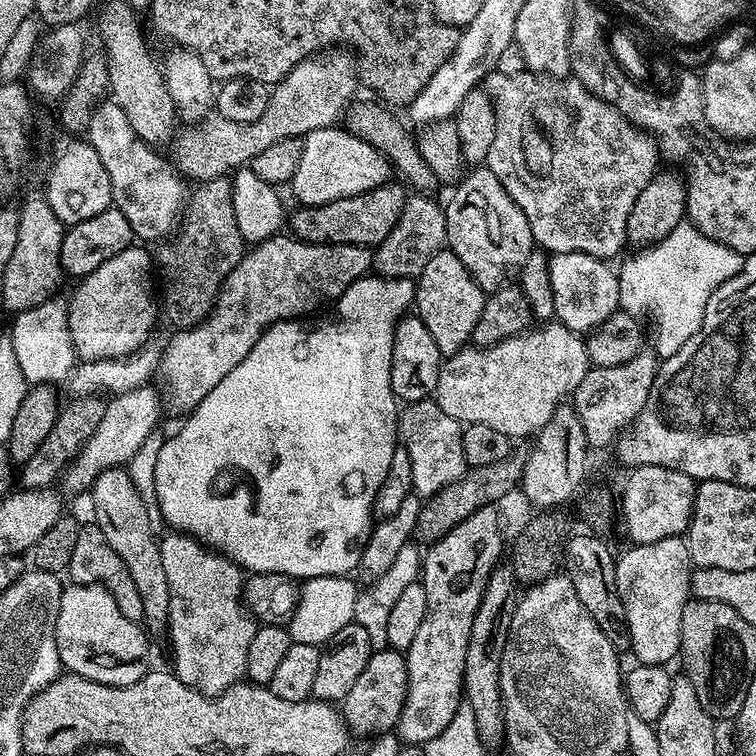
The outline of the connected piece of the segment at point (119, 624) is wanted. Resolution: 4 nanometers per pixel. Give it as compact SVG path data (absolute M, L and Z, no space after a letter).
M69 583L61 591L56 641L60 663L71 675L110 686L130 686L149 671L148 639L149 633L118 610L118 602L101 584Z

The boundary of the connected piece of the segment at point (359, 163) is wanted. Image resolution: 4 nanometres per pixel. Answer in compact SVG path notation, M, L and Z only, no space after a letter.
M333 126L314 130L302 139L302 158L290 182L290 189L300 199L301 205L325 204L338 198L357 196L389 183L391 176L388 175L393 175L394 169L388 157L348 131L347 127Z

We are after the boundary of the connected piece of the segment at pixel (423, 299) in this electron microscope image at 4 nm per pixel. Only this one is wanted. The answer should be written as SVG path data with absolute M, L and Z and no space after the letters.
M451 250L435 252L426 262L420 275L415 277L416 299L414 301L415 315L430 330L434 337L434 343L438 345L441 357L453 356L455 352L461 352L471 341L474 326L478 326L478 318L482 318L482 306L486 299L486 293L474 282L470 270L462 266L458 254Z

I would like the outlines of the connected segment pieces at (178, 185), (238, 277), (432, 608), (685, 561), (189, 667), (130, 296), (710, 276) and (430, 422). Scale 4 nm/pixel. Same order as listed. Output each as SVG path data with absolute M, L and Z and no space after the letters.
M108 98L97 104L90 118L90 126L86 133L88 143L98 150L98 158L102 166L106 166L106 174L112 187L112 203L117 210L126 216L126 222L132 227L133 237L144 240L163 242L177 231L186 207L185 181L176 170L159 156L130 126L126 114L122 114L122 106Z
M277 234L257 243L255 246L249 247L245 251L244 256L238 262L238 266L234 266L234 270L230 270L230 274L224 279L224 284L220 288L220 293L216 296L216 302L212 306L212 312L201 324L196 324L193 328L181 328L168 340L168 345L163 345L160 354L160 366L158 369L159 387L162 389L162 400L165 405L168 404L176 412L191 413L196 408L202 398L206 398L206 394L210 394L210 390L214 390L214 386L218 386L218 382L222 382L222 378L226 378L226 374L230 374L230 370L234 370L234 366L238 366L238 362L242 362L242 358L246 358L246 354L250 354L250 350L254 350L254 342L258 342L258 338L267 330L271 324L277 324L283 320L294 320L304 318L307 312L315 310L319 304L331 305L339 300L340 295L350 287L355 280L361 280L364 276L369 275L370 269L374 264L374 252L371 247L362 244L311 244L305 240L297 240L288 234Z
M497 505L482 506L478 510L474 510L474 514L470 514L468 518L462 522L458 522L458 526L454 526L454 530L446 533L441 540L433 540L427 545L427 550L422 556L422 583L426 590L426 618L422 618L422 626L418 629L418 634L414 637L414 642L410 642L410 646L406 649L406 670L408 671L408 689L406 690L406 702L402 706L402 714L398 725L398 733L405 745L423 746L428 744L442 732L446 730L446 726L450 724L450 718L454 718L454 714L460 709L462 697L464 695L464 667L466 666L466 645L470 642L470 626L474 626L474 614L478 614L478 602L482 602L482 594L486 590L486 582L488 575L493 572L501 563L500 557L500 511Z
M671 536L670 538L662 538L658 542L650 542L649 544L638 544L629 547L629 552L619 553L616 562L616 585L618 586L618 594L622 598L622 606L626 606L626 622L630 630L630 642L632 647L630 649L631 655L636 655L635 658L641 664L662 664L667 665L668 660L676 660L680 650L680 635L682 634L682 610L688 604L690 593L692 590L692 573L694 565L690 554L688 553L687 543L681 537Z
M175 530L161 535L160 553L162 567L166 570L166 586L170 592L170 610L166 636L172 639L172 664L177 678L186 686L198 690L204 696L220 696L230 686L245 679L248 667L246 653L250 651L250 641L258 627L248 609L244 607L245 573L239 564L224 556L215 548L200 543L185 532Z
M133 244L121 253L114 255L109 261L98 266L90 275L83 277L77 284L72 300L68 302L68 329L72 346L77 357L85 360L125 359L130 353L136 352L141 345L149 341L150 332L158 316L158 300L154 298L154 260L150 252Z
M682 222L674 226L674 230L666 234L666 238L641 247L624 265L619 265L620 308L630 313L649 312L652 315L651 347L657 357L673 356L678 354L678 350L682 350L682 346L686 346L686 342L690 342L690 338L700 333L702 314L706 314L706 302L710 302L710 294L714 294L714 290L722 286L722 282L734 279L743 265L744 256L741 253L702 234L692 223Z
M435 399L414 400L398 416L398 440L410 458L412 492L421 498L438 494L450 482L458 482L468 471L466 454L462 454L462 425L445 414Z

